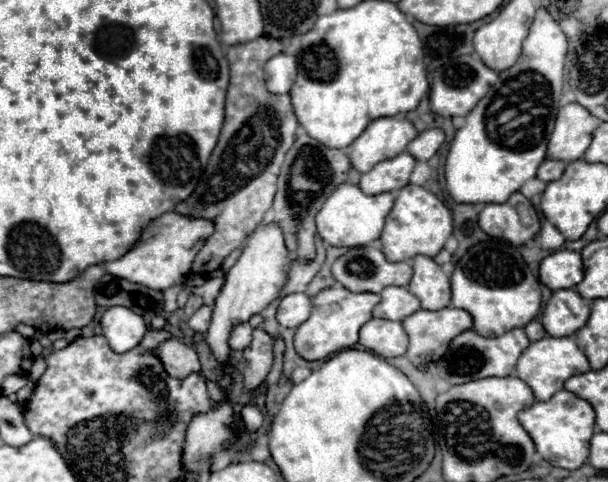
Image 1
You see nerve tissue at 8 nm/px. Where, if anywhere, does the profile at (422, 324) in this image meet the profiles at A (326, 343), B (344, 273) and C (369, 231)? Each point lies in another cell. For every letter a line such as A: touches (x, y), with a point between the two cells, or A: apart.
A: apart
B: apart
C: apart

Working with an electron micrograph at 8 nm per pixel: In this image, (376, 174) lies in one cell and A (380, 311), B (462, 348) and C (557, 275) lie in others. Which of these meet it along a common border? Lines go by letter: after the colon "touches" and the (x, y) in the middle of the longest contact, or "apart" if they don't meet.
A: apart
B: apart
C: apart

